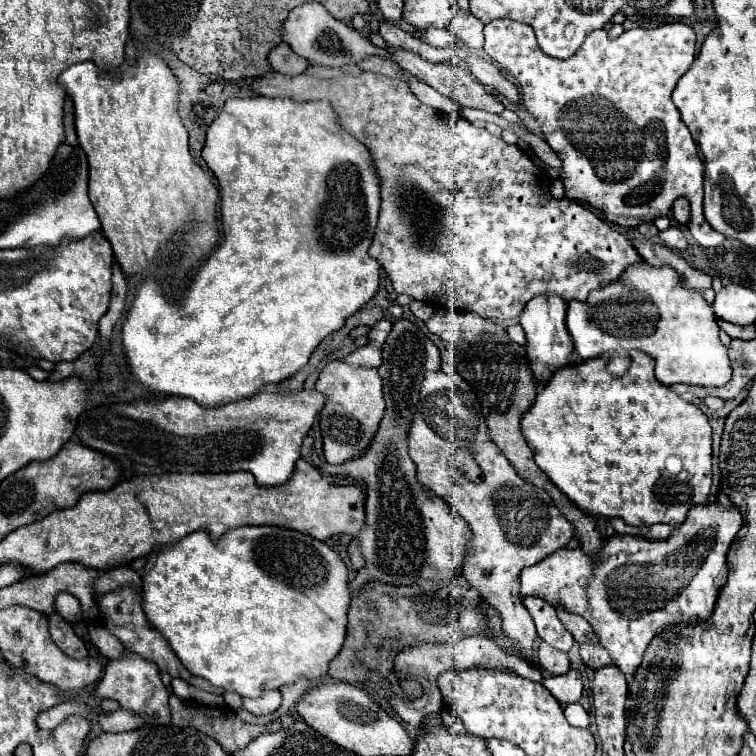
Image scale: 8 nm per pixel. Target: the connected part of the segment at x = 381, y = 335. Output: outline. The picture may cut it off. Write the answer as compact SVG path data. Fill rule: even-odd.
M380 320L380 322L376 322L372 326L372 330L368 334L368 340L376 342L376 344L384 344L384 340L386 340L386 336L388 336L390 330L392 330L392 324L388 320Z

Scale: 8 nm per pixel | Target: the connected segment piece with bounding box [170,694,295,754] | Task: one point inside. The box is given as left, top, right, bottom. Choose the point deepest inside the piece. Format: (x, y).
(220, 722)

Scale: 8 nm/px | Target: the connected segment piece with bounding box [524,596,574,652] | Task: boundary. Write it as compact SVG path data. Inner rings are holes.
M526 596L524 604L526 604L526 608L528 608L528 612L530 612L530 616L532 616L534 624L536 624L538 636L546 644L568 652L572 648L572 644L574 644L574 638L564 628L564 624L558 620L556 608L550 606L548 602L542 602L542 598L538 598L538 596Z

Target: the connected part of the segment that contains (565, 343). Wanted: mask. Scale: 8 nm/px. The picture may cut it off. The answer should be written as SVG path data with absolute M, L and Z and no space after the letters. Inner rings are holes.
M554 292L534 296L520 314L520 324L528 338L528 344L526 344L528 362L530 362L530 368L534 372L534 378L538 384L544 384L552 376L552 374L544 374L546 370L554 372L554 370L570 364L570 354L574 348L572 348L572 338L566 330L564 316L566 316L566 300Z

